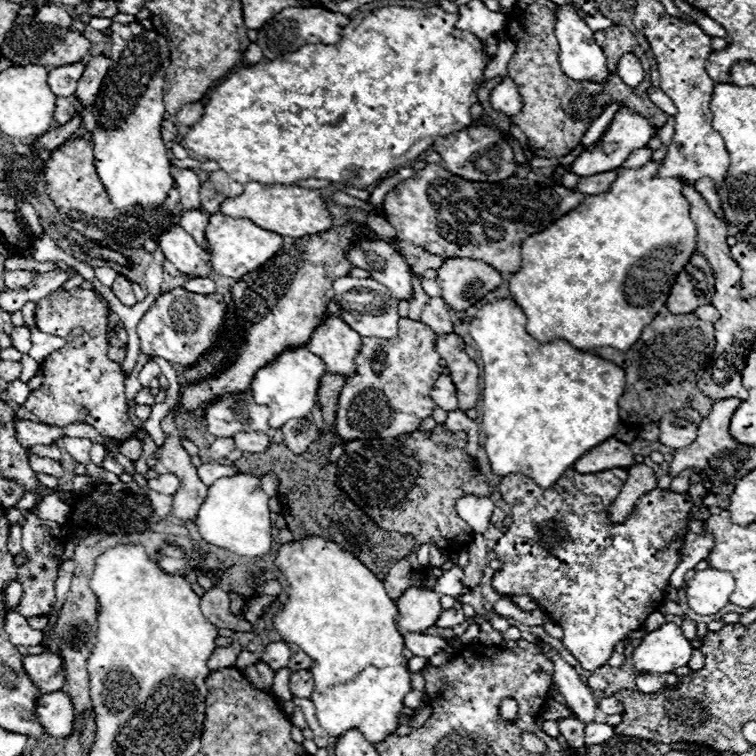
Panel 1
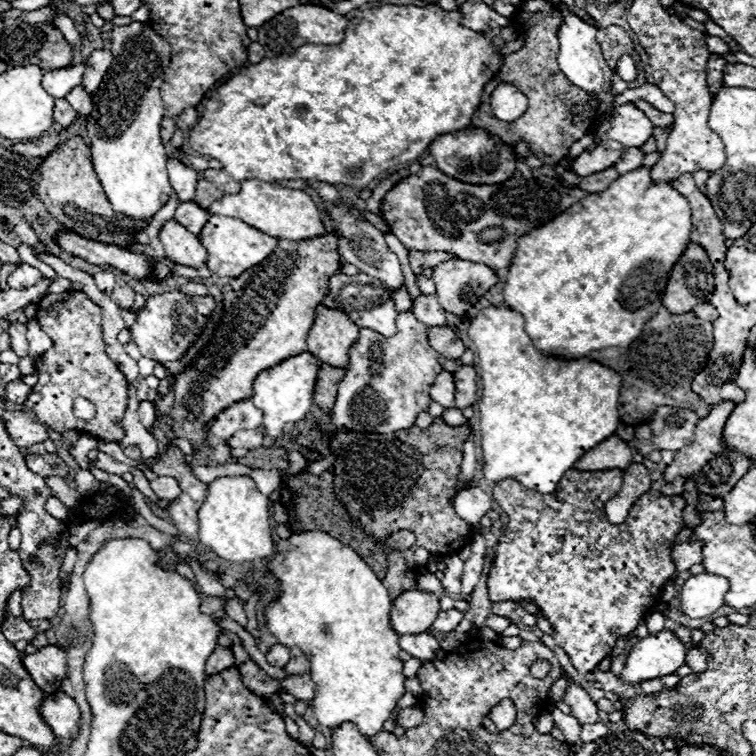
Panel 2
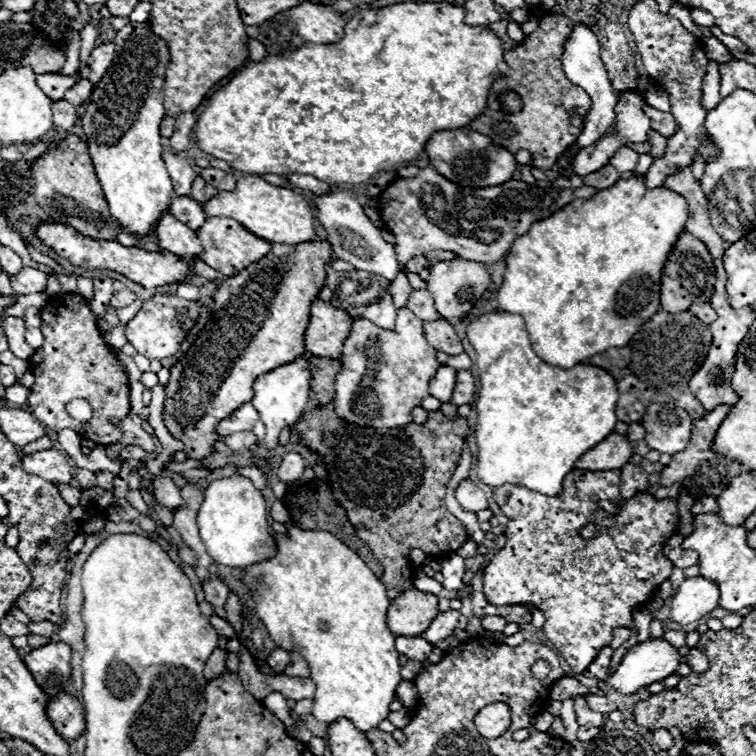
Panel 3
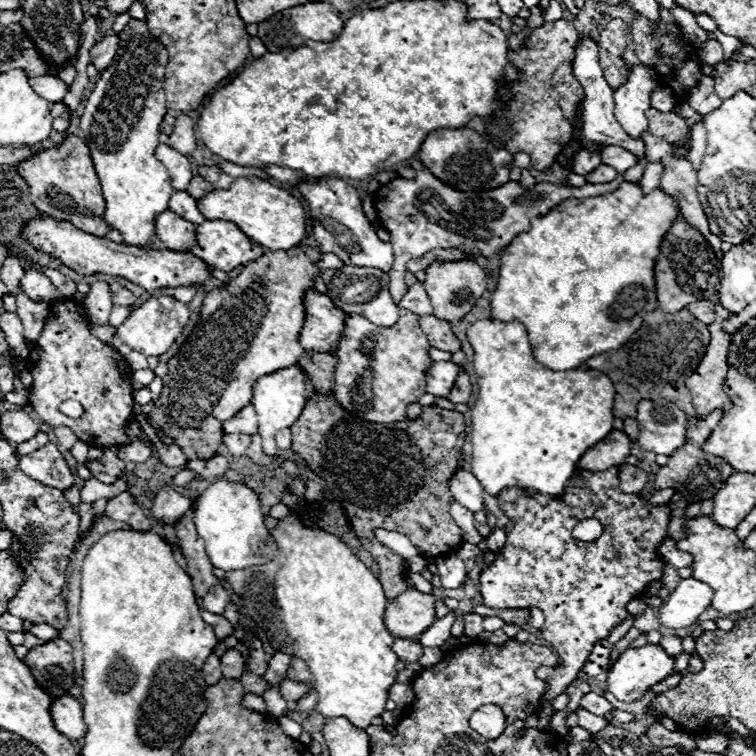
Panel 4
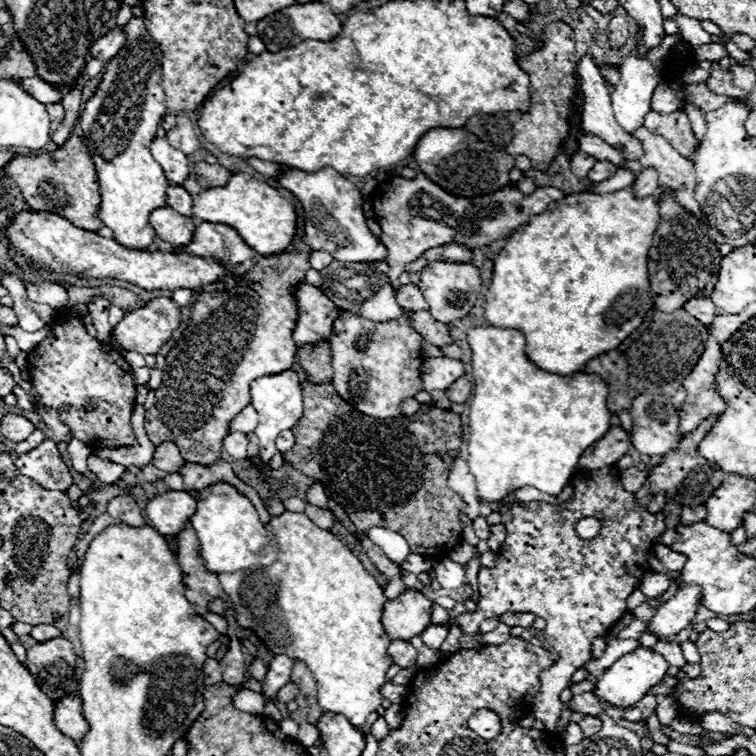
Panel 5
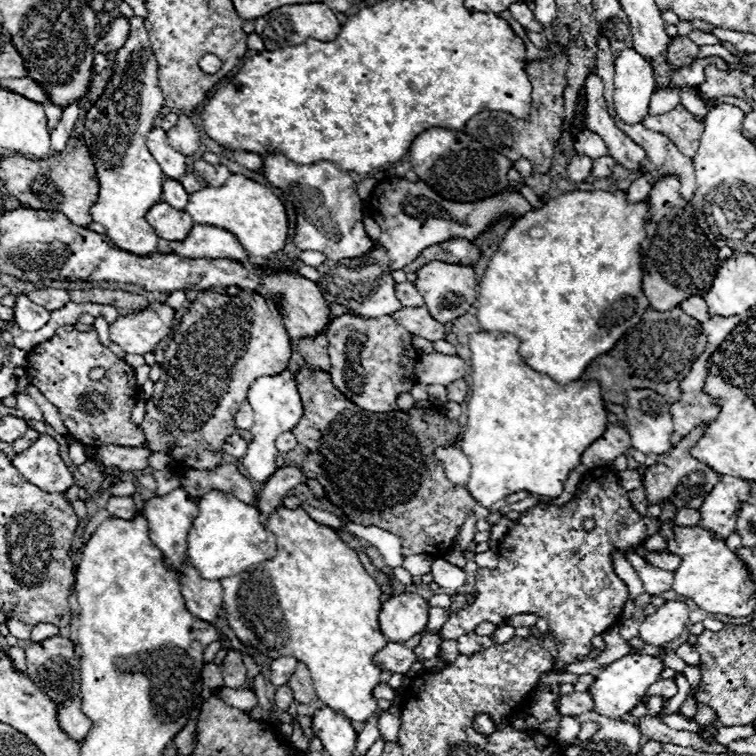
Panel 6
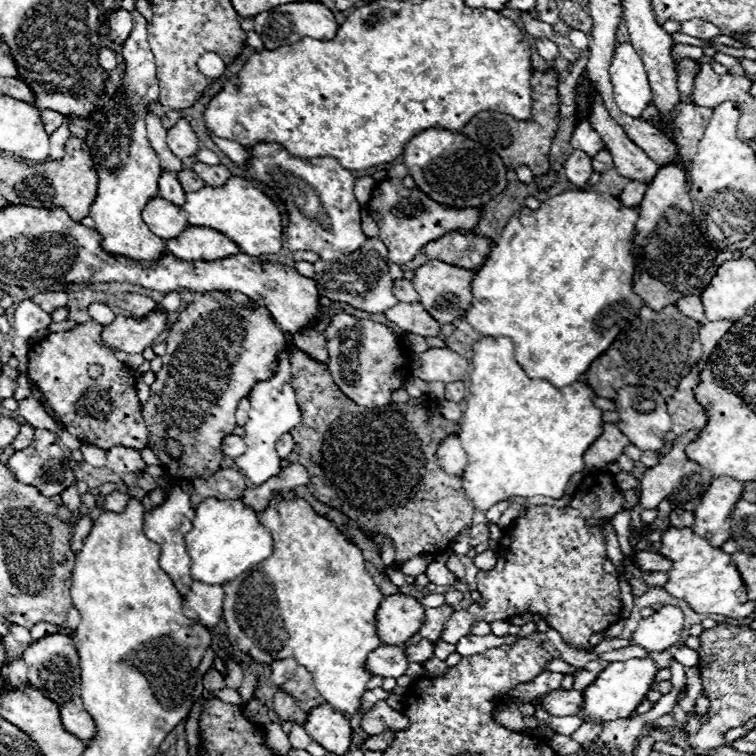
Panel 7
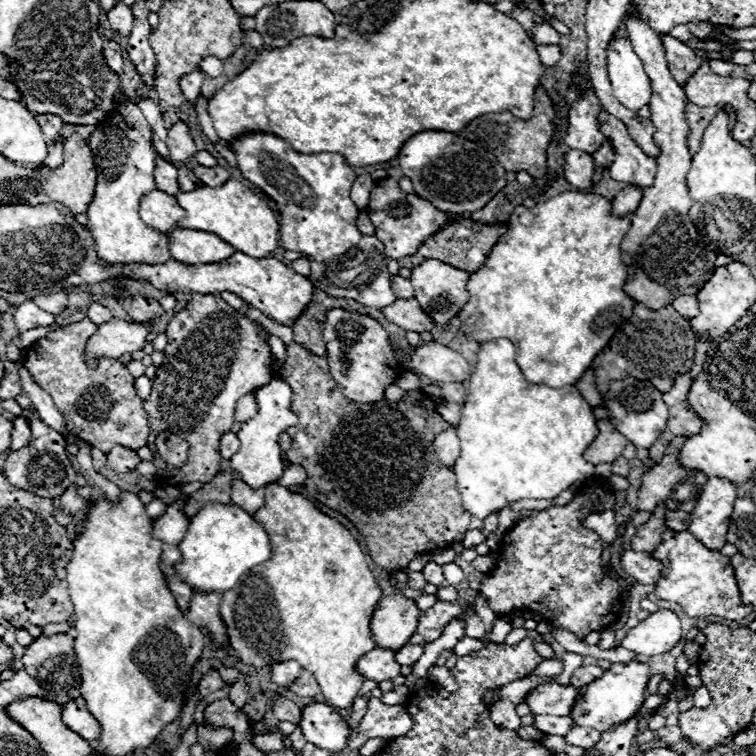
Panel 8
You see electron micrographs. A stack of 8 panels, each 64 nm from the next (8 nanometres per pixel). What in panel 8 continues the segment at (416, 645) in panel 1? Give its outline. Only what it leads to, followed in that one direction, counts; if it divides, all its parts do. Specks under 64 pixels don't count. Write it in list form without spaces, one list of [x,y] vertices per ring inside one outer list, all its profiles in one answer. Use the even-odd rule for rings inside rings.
[[[374,648],[372,652],[364,654],[356,664],[356,670],[364,676],[364,680],[392,680],[400,676],[402,666],[396,664],[396,652],[390,648]]]

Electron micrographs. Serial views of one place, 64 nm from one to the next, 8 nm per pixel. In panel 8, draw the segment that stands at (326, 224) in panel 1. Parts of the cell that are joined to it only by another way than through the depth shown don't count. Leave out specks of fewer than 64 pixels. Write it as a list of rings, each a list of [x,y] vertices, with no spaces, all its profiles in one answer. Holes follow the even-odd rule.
[[[230,178],[220,188],[202,186],[192,192],[180,192],[180,196],[176,198],[178,204],[186,210],[186,218],[180,222],[180,228],[214,232],[238,252],[244,252],[254,258],[268,258],[278,248],[276,212],[268,206],[266,200],[262,200],[258,194],[254,194],[250,188],[246,188],[234,178]]]

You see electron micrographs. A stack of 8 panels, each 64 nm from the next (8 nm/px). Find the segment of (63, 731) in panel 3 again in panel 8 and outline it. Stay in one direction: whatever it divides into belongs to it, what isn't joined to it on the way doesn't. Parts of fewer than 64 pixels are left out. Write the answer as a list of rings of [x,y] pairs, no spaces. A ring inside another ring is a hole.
[[[76,698],[76,700],[72,700],[72,704],[64,704],[62,720],[72,732],[76,732],[80,738],[84,738],[88,742],[94,742],[100,738],[102,728],[92,718],[92,714],[86,710],[84,698]]]

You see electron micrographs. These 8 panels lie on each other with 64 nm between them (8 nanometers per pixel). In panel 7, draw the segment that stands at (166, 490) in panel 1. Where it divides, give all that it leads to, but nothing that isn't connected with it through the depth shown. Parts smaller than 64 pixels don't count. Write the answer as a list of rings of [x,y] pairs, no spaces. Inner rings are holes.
[[[181,481],[172,488],[170,496],[160,504],[160,506],[152,506],[150,498],[142,498],[142,504],[146,508],[146,524],[144,524],[144,532],[150,540],[154,540],[156,544],[160,544],[162,554],[160,554],[160,566],[164,572],[168,572],[168,576],[174,580],[180,596],[184,598],[188,588],[190,588],[190,556],[184,544],[184,536],[190,532],[192,528],[192,520],[196,510],[190,504],[190,490],[192,486],[187,481]]]

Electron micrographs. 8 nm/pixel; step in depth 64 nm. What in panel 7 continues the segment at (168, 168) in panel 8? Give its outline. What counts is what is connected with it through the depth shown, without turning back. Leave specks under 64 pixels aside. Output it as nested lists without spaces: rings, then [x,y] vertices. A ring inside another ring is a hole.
[[[162,170],[162,176],[160,176],[160,180],[158,180],[158,190],[160,190],[160,196],[162,196],[162,198],[170,200],[170,202],[176,204],[176,206],[182,206],[182,204],[186,202],[186,200],[184,200],[182,186],[180,186],[180,182],[178,182],[178,178],[176,178],[174,172]]]

